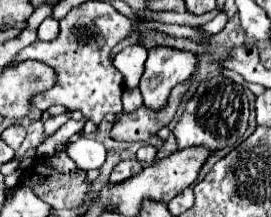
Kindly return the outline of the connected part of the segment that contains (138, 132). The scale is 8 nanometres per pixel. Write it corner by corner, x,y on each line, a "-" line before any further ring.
189,80
183,84
177,84
171,92
169,104
167,108
153,112
147,110
145,106
141,106
139,110
135,110
129,116
119,116
119,120
113,124
111,130
111,138
117,142
139,142
139,140
149,140
151,136
155,136
163,126
167,126
181,102
183,92
189,88

